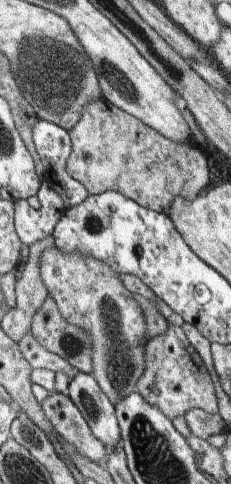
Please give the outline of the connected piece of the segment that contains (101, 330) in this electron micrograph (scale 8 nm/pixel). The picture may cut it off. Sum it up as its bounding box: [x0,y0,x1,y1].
[40,245,149,405]

